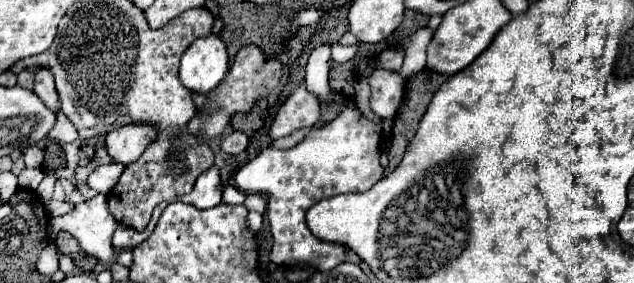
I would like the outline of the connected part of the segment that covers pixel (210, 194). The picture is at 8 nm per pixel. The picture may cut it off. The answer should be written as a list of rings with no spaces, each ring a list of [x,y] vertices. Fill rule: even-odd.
[[[214,164],[206,172],[202,172],[194,184],[194,190],[186,196],[174,198],[184,204],[192,204],[200,210],[214,208],[222,202],[222,180],[220,180],[220,168]]]

